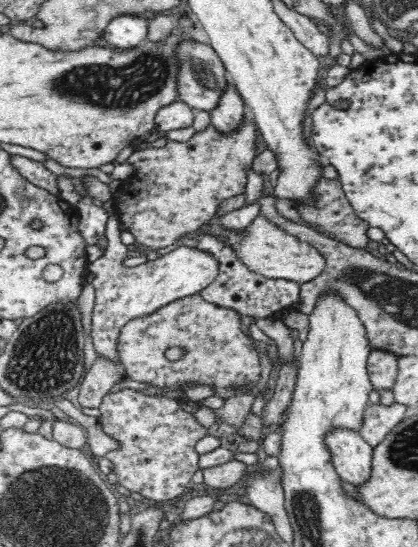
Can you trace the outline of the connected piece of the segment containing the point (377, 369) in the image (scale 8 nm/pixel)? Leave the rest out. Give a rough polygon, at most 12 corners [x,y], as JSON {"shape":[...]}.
{"shape":[[370,351],[366,372],[372,390],[392,389],[399,372],[396,356]]}

